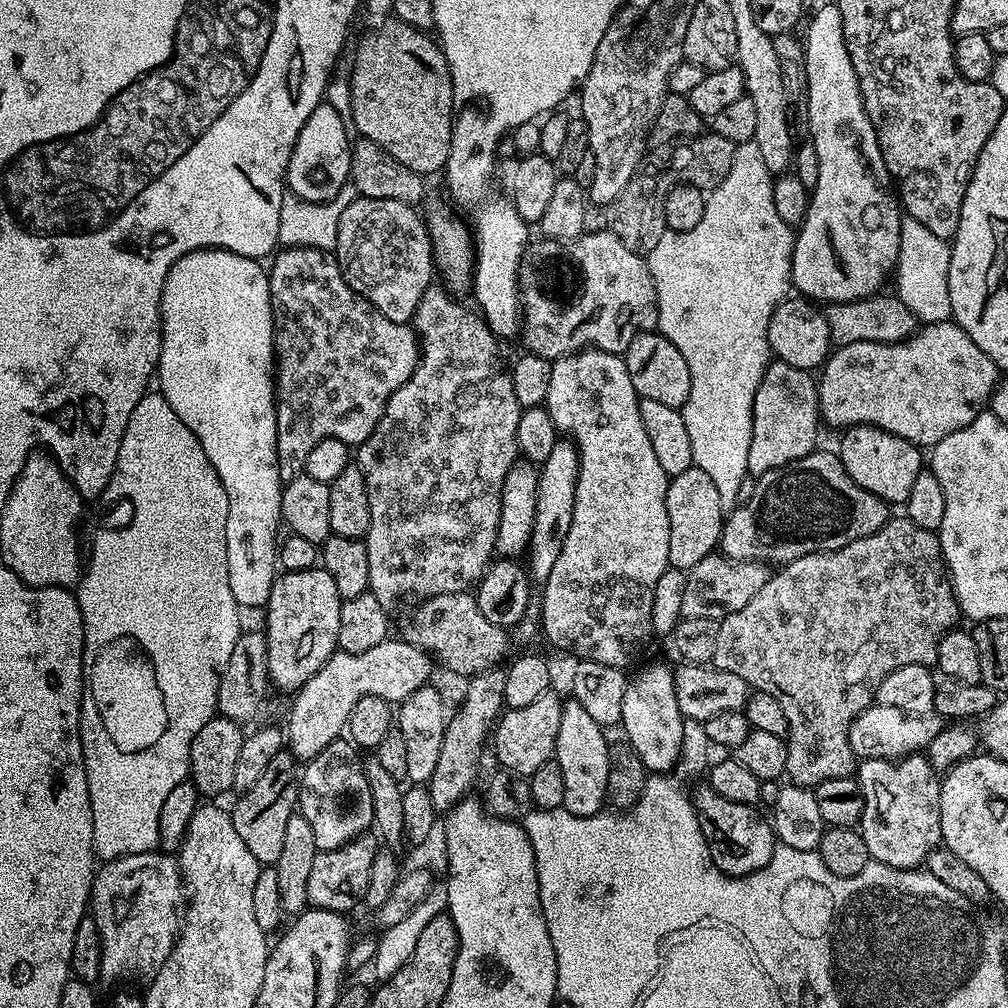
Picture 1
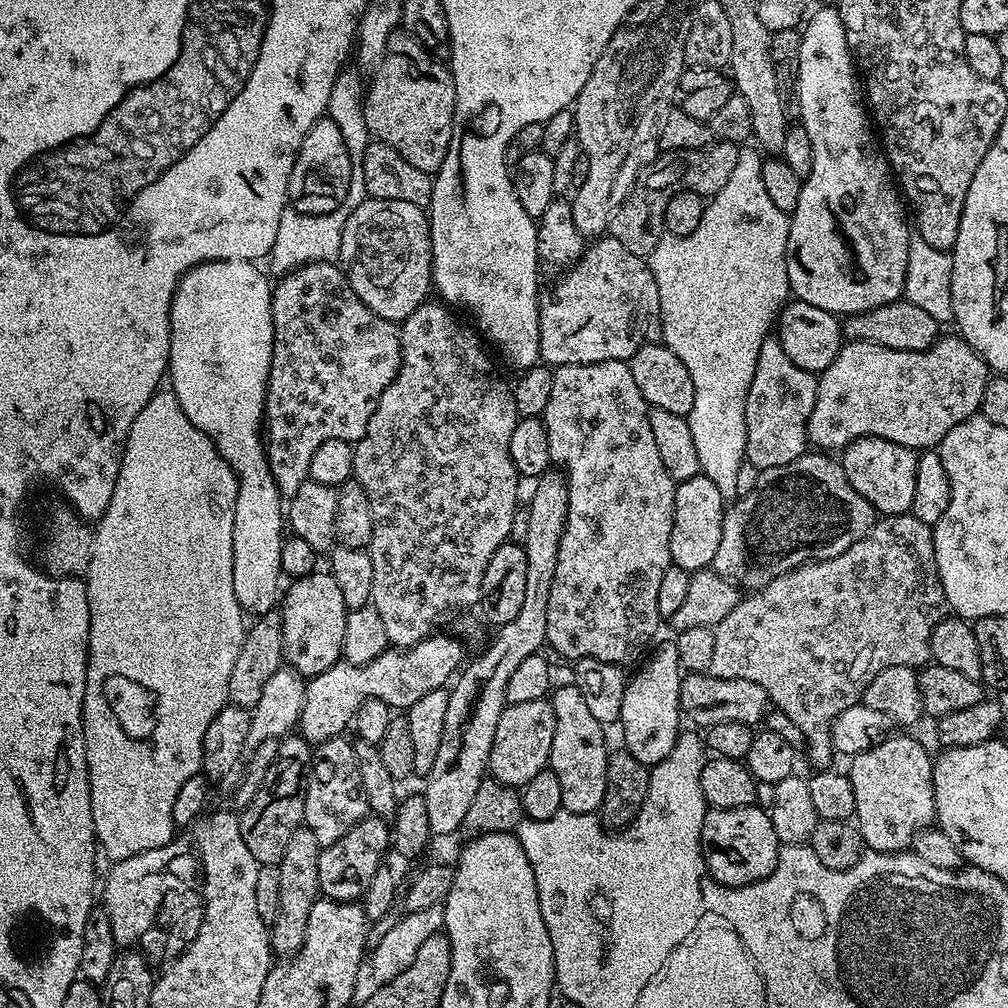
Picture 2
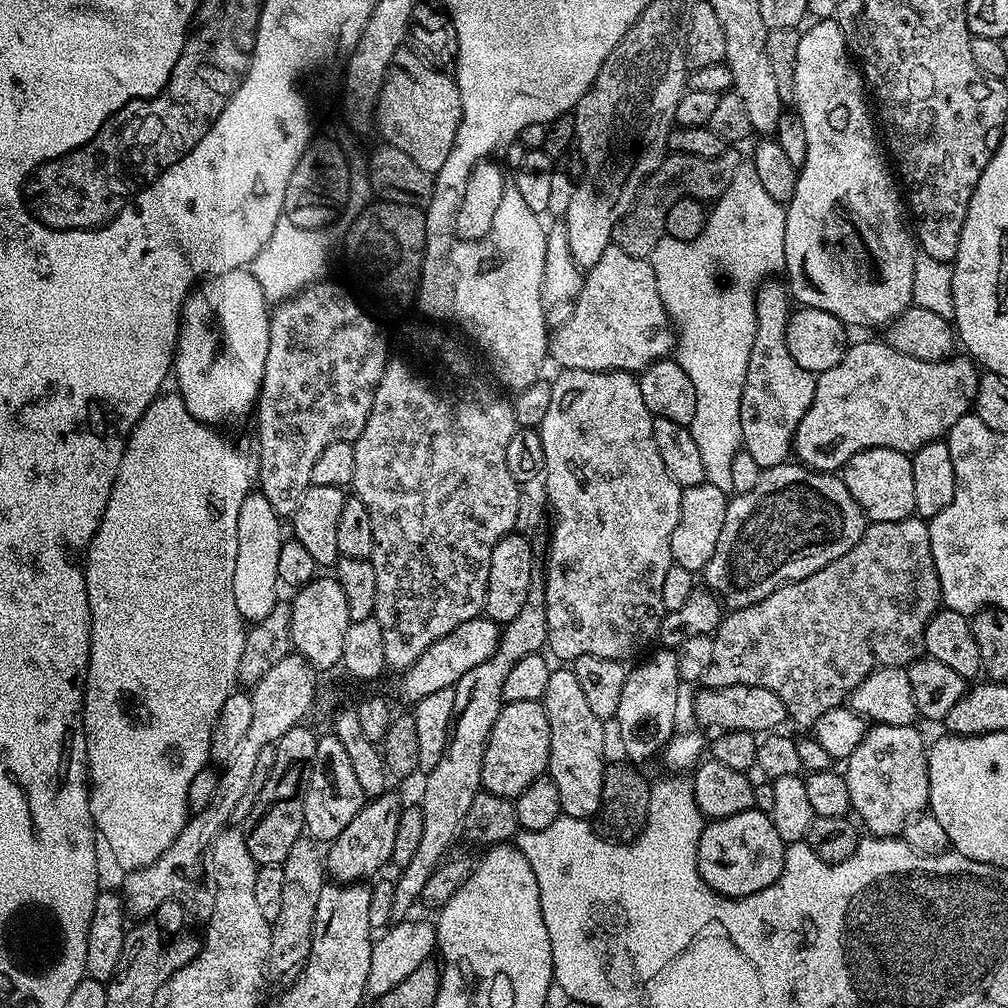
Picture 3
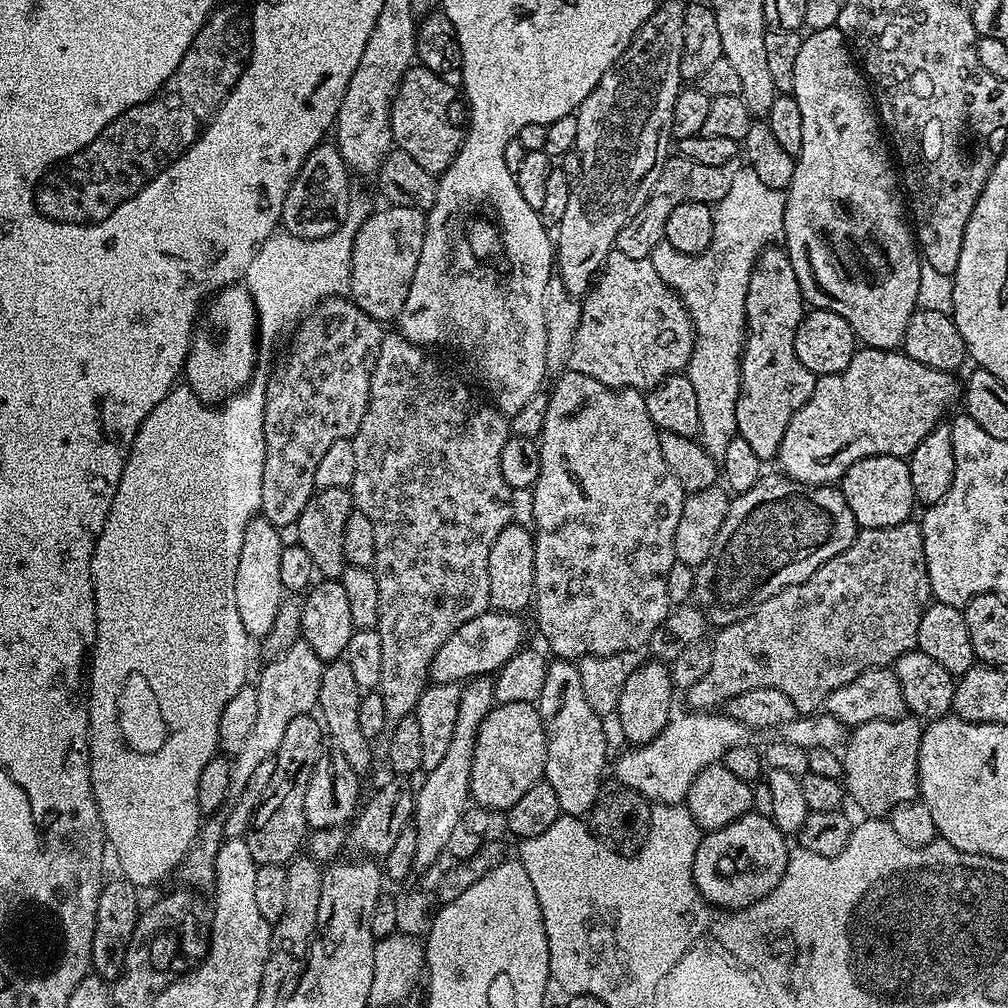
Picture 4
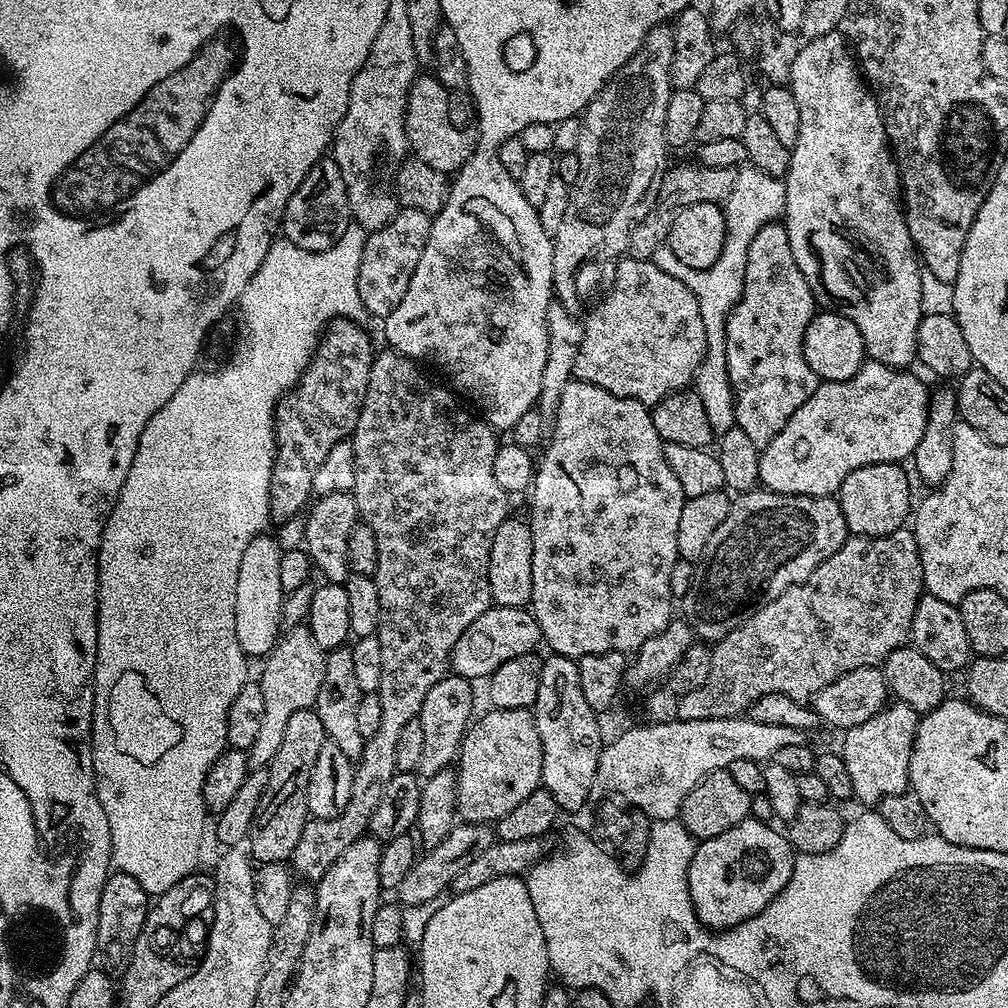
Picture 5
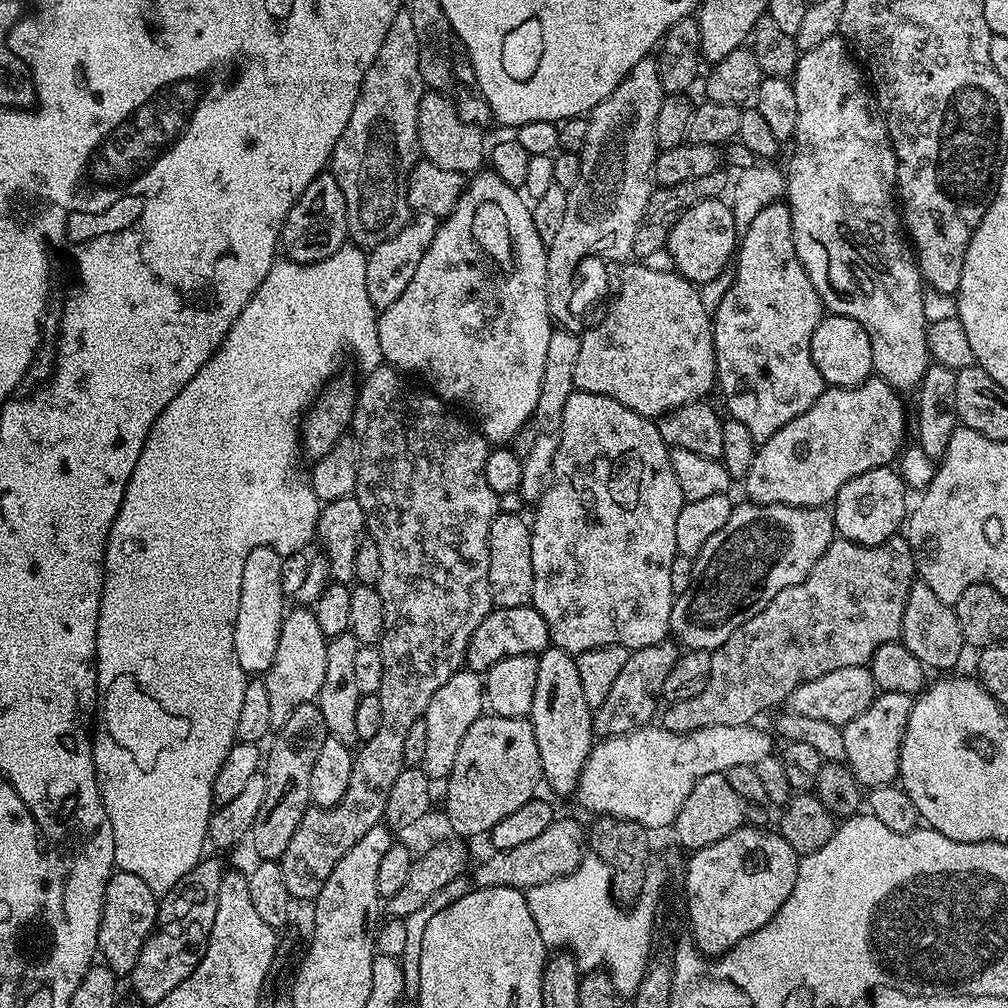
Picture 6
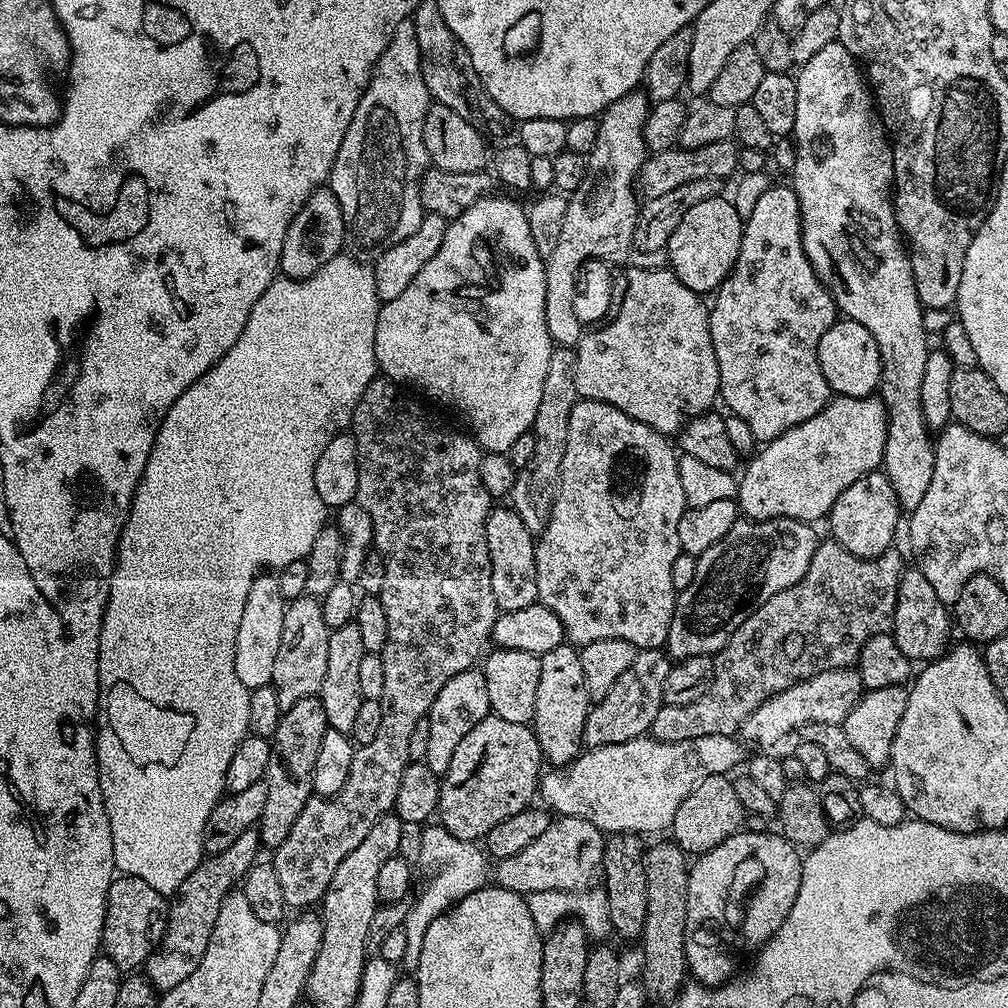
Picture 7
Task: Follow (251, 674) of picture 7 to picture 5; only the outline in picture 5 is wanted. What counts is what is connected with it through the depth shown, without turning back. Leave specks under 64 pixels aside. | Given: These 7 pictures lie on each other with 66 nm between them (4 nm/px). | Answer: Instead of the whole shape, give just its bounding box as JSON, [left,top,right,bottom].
[234,534,285,658]

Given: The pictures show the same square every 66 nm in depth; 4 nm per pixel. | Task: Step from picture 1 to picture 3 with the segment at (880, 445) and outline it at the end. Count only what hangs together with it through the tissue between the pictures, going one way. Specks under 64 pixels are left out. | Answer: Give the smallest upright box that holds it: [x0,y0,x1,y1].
[842,448,914,523]

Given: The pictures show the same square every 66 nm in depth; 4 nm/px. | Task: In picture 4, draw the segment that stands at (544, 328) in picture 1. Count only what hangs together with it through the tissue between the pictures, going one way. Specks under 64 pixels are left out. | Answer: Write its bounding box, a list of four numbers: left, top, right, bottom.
[568,250,696,388]

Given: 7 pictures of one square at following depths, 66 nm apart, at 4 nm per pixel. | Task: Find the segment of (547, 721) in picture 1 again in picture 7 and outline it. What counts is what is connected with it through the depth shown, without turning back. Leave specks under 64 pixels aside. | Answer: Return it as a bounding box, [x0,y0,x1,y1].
[438,715,542,841]

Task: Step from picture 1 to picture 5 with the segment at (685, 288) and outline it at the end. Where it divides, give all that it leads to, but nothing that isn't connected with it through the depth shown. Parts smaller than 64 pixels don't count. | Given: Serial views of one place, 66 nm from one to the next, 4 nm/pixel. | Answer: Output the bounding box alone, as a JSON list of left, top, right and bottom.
[651,166,786,434]

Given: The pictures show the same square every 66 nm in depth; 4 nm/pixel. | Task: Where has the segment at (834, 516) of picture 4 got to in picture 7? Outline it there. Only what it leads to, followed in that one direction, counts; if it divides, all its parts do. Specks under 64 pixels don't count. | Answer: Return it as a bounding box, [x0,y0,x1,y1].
[666,518,818,661]

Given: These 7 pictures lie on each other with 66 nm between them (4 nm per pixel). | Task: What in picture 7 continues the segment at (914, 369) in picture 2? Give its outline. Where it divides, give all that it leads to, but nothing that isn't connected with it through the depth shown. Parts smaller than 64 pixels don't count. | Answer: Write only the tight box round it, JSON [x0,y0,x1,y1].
[738,394,888,522]

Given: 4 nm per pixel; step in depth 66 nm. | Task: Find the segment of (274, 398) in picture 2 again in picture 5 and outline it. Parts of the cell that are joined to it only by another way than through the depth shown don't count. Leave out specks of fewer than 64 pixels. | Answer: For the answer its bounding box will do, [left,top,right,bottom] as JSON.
[268,320,374,521]

